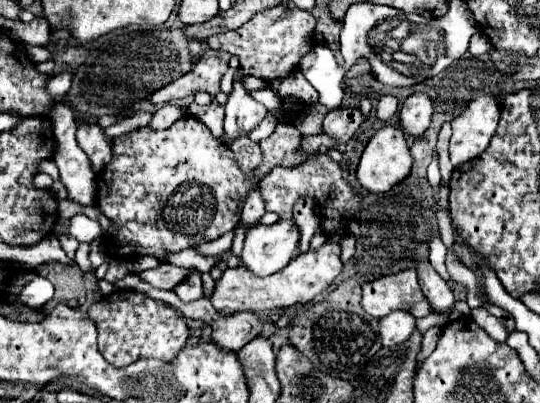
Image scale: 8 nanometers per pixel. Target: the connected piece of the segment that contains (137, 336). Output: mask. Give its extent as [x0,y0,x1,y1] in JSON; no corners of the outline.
[89,290,189,368]

